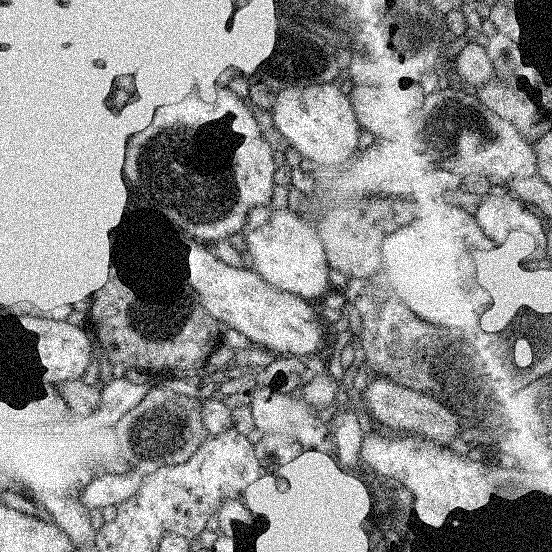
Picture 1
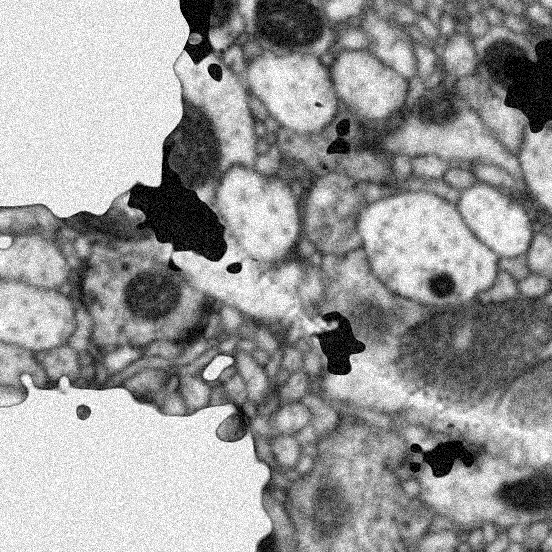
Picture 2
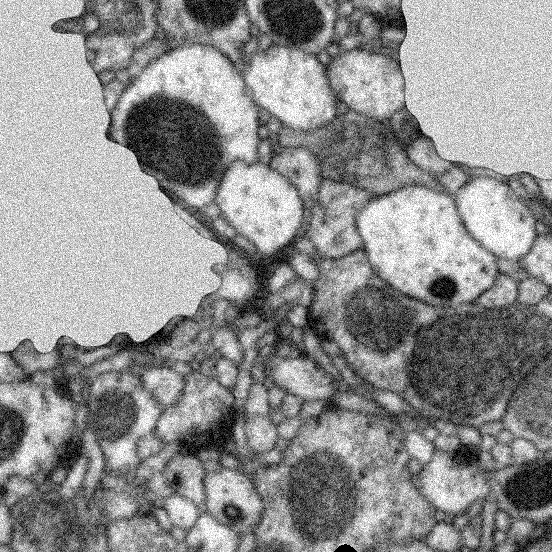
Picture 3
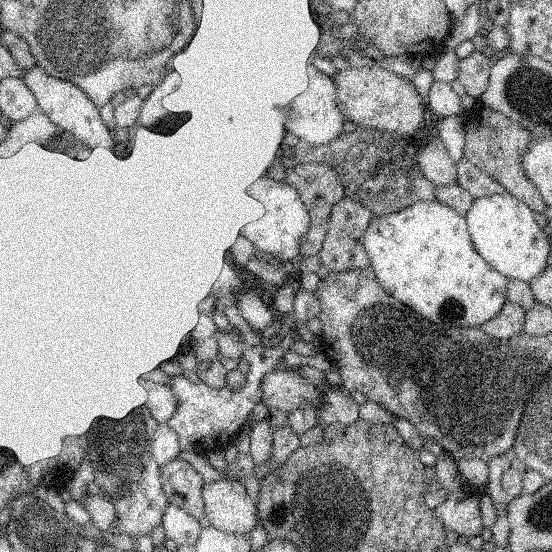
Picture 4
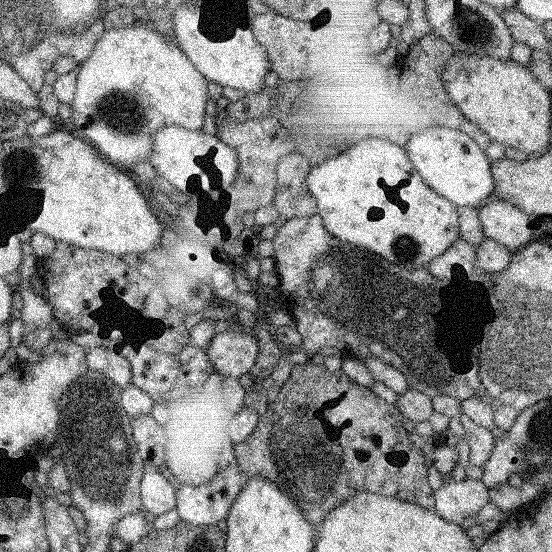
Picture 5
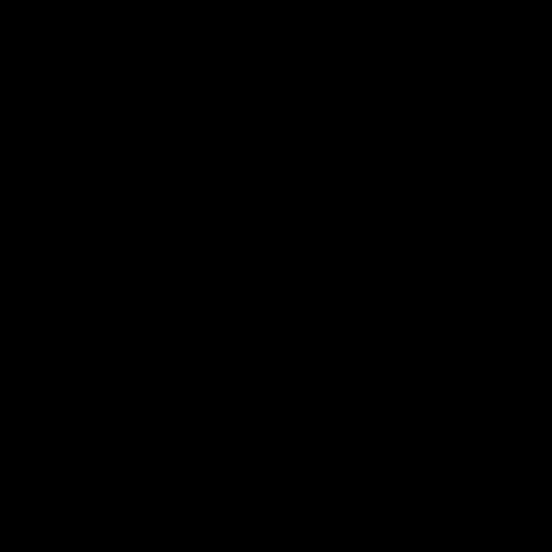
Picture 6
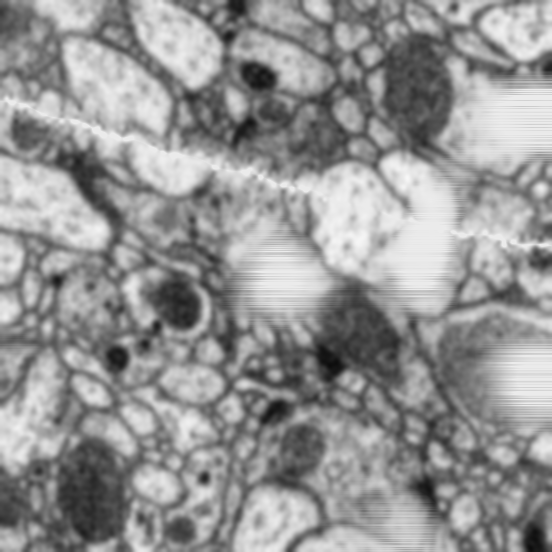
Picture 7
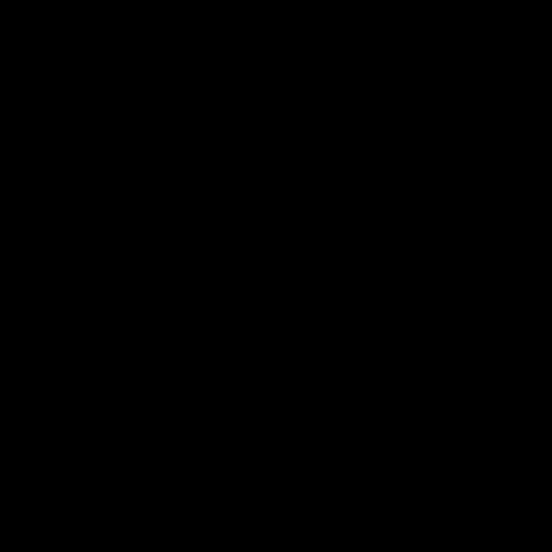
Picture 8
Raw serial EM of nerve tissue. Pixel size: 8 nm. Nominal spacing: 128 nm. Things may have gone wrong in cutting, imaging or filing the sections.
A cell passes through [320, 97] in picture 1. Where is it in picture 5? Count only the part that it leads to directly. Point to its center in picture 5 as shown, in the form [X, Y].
[224, 50]

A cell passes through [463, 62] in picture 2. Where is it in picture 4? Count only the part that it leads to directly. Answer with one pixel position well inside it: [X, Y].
[473, 71]

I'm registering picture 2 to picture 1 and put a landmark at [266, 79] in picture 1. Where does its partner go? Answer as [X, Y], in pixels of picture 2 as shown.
[257, 50]

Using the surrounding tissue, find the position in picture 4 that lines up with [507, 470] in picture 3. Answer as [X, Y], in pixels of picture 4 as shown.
[515, 498]

